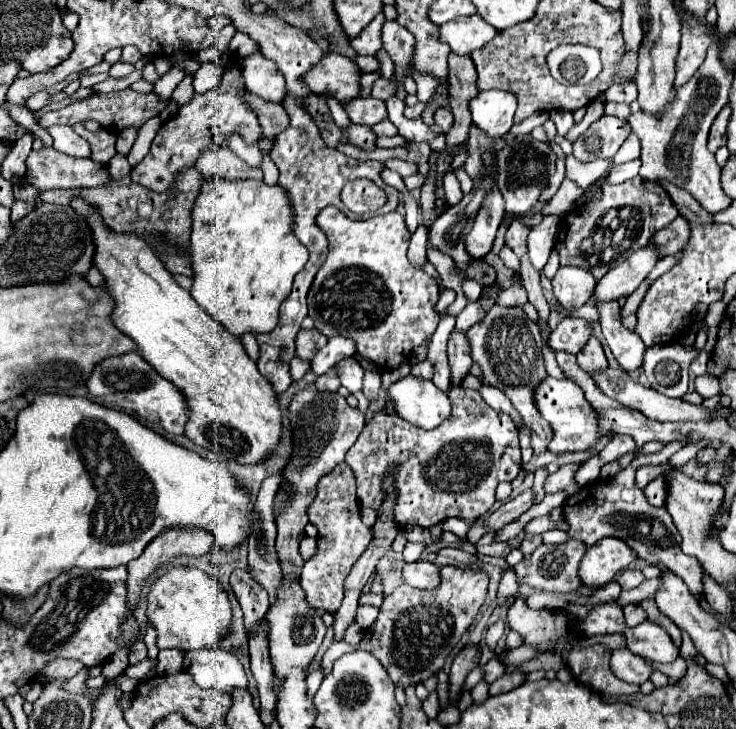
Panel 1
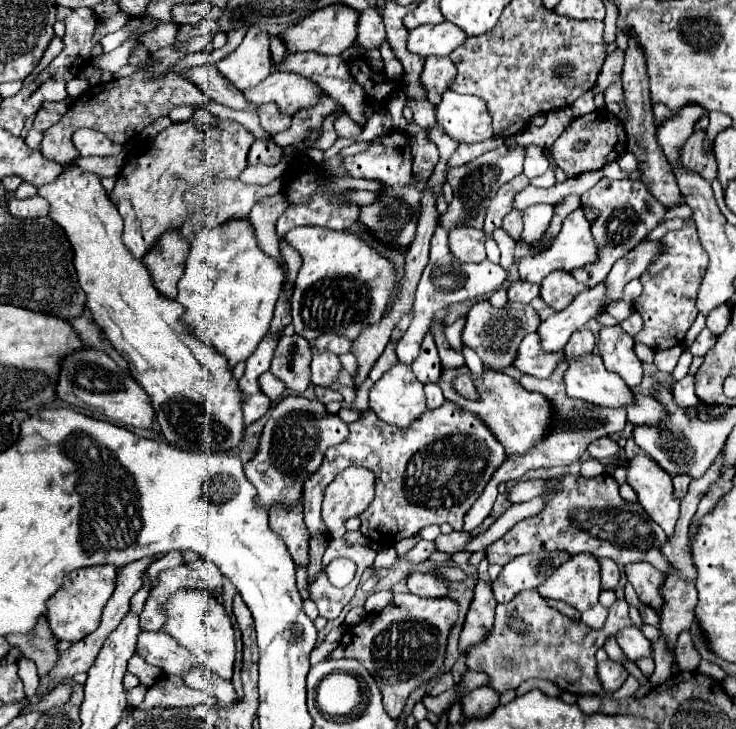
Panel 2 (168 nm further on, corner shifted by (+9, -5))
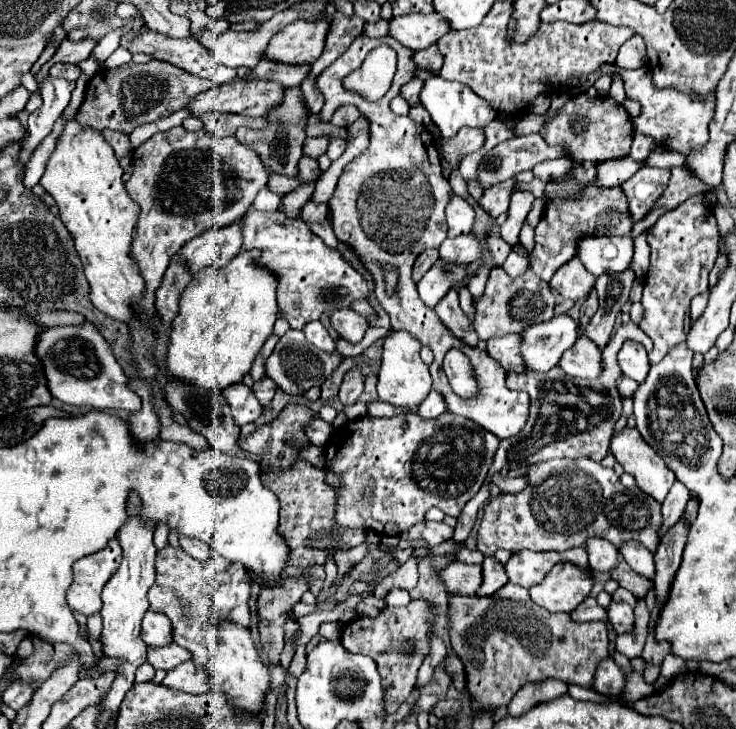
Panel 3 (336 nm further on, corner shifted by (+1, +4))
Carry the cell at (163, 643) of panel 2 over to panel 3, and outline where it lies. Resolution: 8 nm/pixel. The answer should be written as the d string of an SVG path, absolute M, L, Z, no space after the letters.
M147 611L141 625L141 639L149 647L167 647L173 643L173 629L165 615Z

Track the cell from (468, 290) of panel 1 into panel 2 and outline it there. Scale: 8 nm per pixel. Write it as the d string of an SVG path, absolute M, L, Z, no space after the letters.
M431 334L425 336L423 340L423 346L421 346L421 354L417 356L417 360L411 364L411 370L413 374L423 382L435 382L439 372L441 372L441 362L439 362L439 356L437 356L437 348L435 348L435 342L431 338Z

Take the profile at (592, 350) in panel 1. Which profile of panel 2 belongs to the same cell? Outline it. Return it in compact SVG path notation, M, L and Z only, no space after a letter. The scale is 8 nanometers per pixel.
M581 328L581 330L573 332L569 344L565 346L565 356L581 356L585 352L591 352L593 346L595 346L593 332L589 328Z

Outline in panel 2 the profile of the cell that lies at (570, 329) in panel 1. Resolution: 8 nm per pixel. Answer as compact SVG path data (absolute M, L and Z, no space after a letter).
M529 334L525 336L525 340L521 340L517 348L517 358L513 362L513 368L535 378L545 378L563 358L565 358L563 352L557 352L557 356L541 352L541 344L537 344L537 334Z

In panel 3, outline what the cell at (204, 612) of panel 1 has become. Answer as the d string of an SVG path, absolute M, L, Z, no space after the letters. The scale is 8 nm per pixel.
M217 621L217 629L221 633L221 661L207 661L205 673L213 683L221 687L229 697L235 699L241 711L257 711L265 705L265 691L269 689L269 669L261 663L257 647L249 631L233 621Z

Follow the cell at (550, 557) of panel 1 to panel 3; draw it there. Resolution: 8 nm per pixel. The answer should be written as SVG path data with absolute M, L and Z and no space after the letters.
M583 547L569 549L569 551L521 551L513 553L511 559L505 563L505 571L511 583L521 587L533 587L545 579L551 567L559 561L569 561L579 567L587 567L587 555Z

